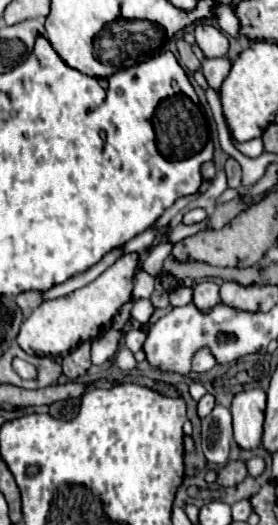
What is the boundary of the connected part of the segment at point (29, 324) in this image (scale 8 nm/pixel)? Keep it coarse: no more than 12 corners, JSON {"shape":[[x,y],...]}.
{"shape":[[138,253],[22,323],[28,355],[64,355],[132,299]]}

